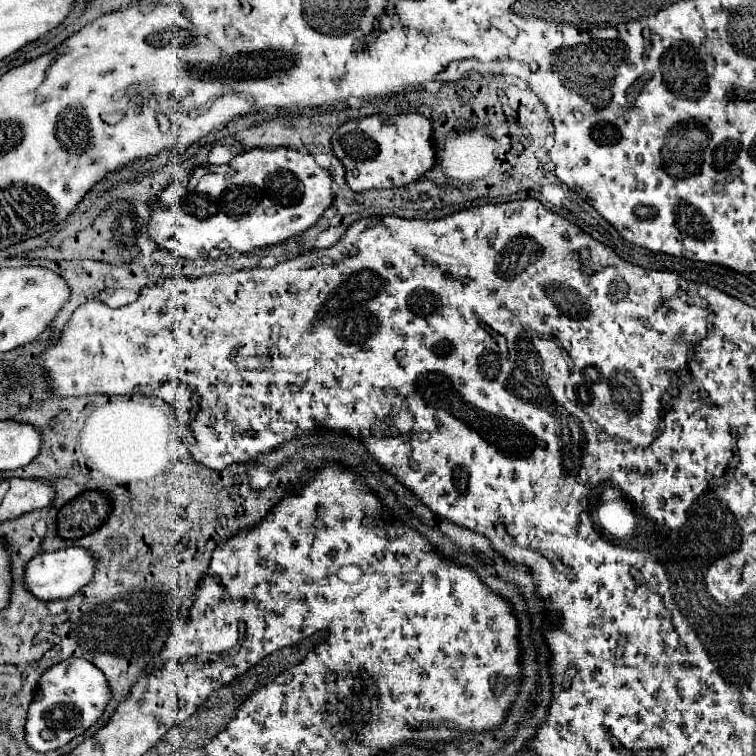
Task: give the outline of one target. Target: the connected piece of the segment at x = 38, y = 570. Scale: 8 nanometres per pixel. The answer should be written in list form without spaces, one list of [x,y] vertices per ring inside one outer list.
[[[67,547],[53,553],[41,553],[35,559],[31,559],[25,571],[25,583],[37,599],[43,599],[43,601],[69,599],[77,595],[85,585],[91,583],[95,571],[97,571],[97,557],[93,551],[83,547]]]

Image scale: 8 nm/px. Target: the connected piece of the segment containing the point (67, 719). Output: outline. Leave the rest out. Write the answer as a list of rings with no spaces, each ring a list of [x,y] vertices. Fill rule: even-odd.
[[[67,659],[57,667],[49,667],[39,681],[39,691],[29,707],[25,735],[27,743],[39,751],[55,751],[77,735],[83,735],[99,721],[111,701],[111,687],[101,669],[85,659]]]

